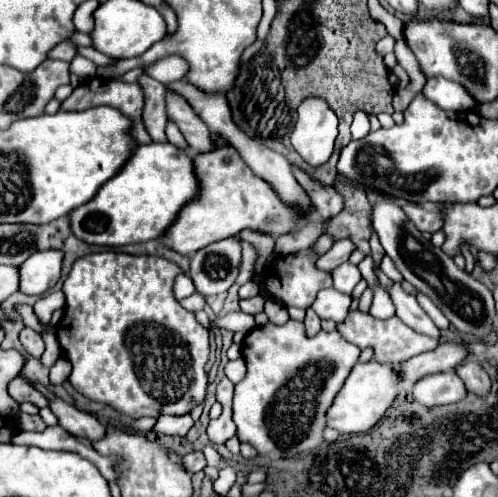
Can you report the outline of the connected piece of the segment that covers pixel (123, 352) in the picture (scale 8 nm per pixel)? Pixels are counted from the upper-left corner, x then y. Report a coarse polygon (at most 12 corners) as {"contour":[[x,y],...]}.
{"contour":[[155,255],[75,261],[57,337],[135,419],[205,399],[209,331]]}

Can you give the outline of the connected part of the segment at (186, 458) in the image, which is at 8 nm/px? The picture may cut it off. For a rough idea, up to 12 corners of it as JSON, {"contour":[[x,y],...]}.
{"contour":[[202,452],[184,455],[181,463],[191,474],[207,465]]}

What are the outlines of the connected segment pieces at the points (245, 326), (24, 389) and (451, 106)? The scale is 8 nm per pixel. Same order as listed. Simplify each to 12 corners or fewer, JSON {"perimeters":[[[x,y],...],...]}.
{"perimeters":[[[233,312],[211,321],[232,332],[252,331],[257,325],[253,315]],[[15,377],[7,391],[17,403],[33,403],[45,407],[43,395]],[[431,77],[423,93],[445,111],[479,105],[461,83]]]}

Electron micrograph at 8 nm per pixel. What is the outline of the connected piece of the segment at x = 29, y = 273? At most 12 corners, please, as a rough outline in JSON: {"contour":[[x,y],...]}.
{"contour":[[39,251],[21,269],[19,291],[43,295],[63,269],[63,253]]}

